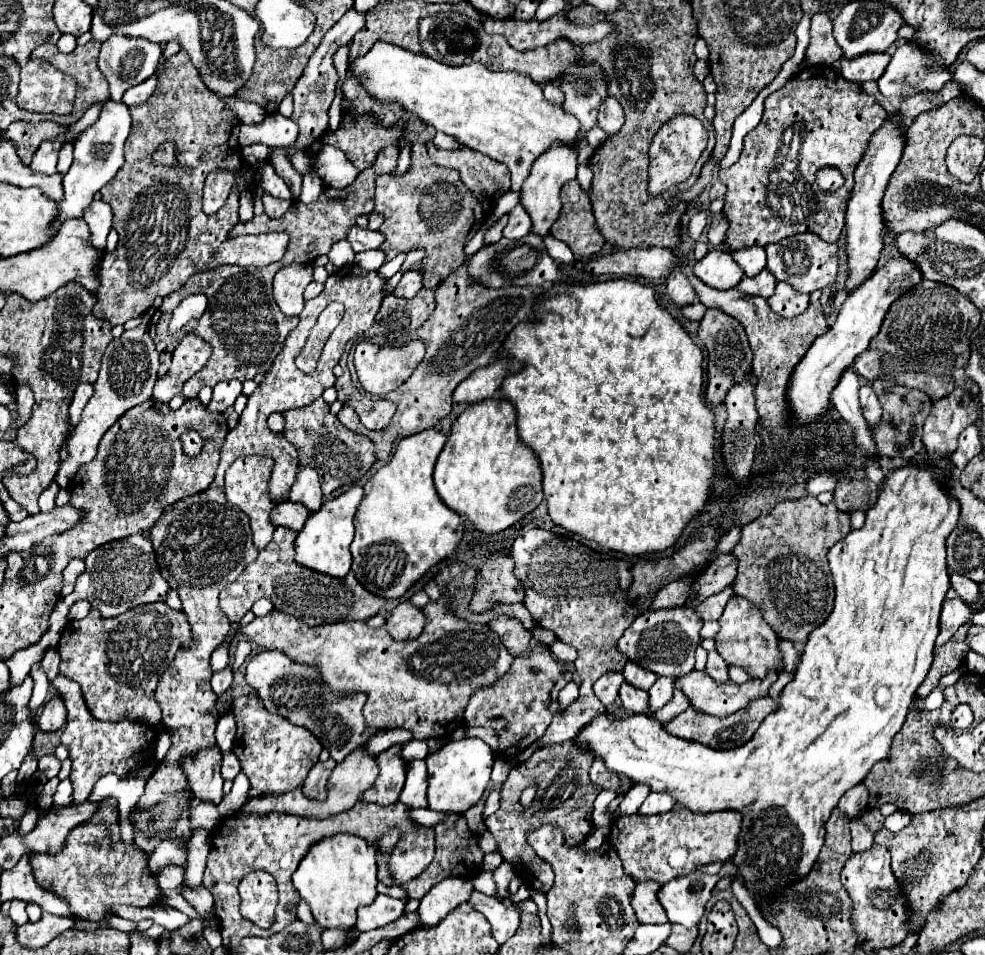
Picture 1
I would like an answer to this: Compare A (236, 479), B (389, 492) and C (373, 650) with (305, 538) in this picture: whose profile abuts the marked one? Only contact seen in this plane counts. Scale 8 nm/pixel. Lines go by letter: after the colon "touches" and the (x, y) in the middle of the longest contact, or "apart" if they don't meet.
A: apart
B: touches (354, 528)
C: apart

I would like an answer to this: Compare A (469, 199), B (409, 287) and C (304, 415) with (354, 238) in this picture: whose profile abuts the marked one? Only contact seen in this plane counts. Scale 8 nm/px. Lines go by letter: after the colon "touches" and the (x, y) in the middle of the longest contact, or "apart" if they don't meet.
A: touches (383, 238)
B: apart
C: apart

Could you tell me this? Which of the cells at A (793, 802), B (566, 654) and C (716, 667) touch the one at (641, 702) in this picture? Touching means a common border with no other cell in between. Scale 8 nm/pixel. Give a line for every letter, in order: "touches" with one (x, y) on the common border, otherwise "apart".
A: touches (643, 713)
B: apart
C: apart

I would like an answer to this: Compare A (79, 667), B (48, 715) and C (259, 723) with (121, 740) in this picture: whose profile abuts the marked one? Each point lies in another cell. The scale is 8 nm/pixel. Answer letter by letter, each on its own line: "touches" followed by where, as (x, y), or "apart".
A: touches (93, 714)
B: touches (65, 707)
C: apart

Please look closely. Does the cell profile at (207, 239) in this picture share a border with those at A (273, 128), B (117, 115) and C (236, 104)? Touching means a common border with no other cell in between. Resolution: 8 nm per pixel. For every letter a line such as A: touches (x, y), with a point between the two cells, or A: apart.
A: touches (238, 137)
B: touches (124, 149)
C: touches (230, 108)

